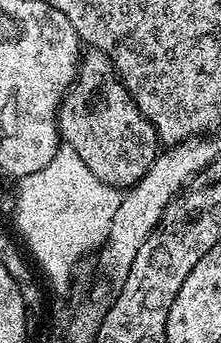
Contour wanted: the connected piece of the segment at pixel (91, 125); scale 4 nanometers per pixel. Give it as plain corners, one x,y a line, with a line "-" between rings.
97,47
87,51
82,53
75,83
67,89
60,105
61,128
66,143
98,180
113,189
127,190
153,165
161,151
161,141
154,126
135,104
131,91
123,85
110,56

